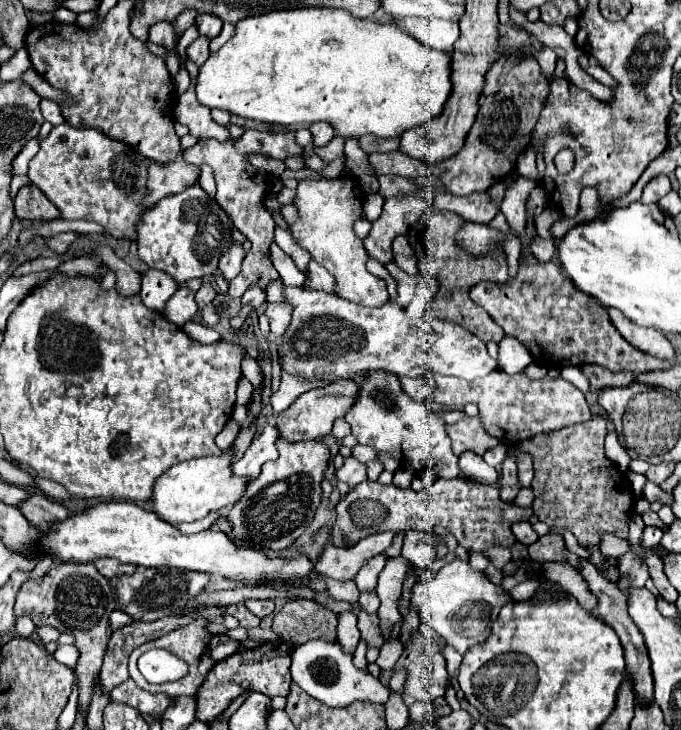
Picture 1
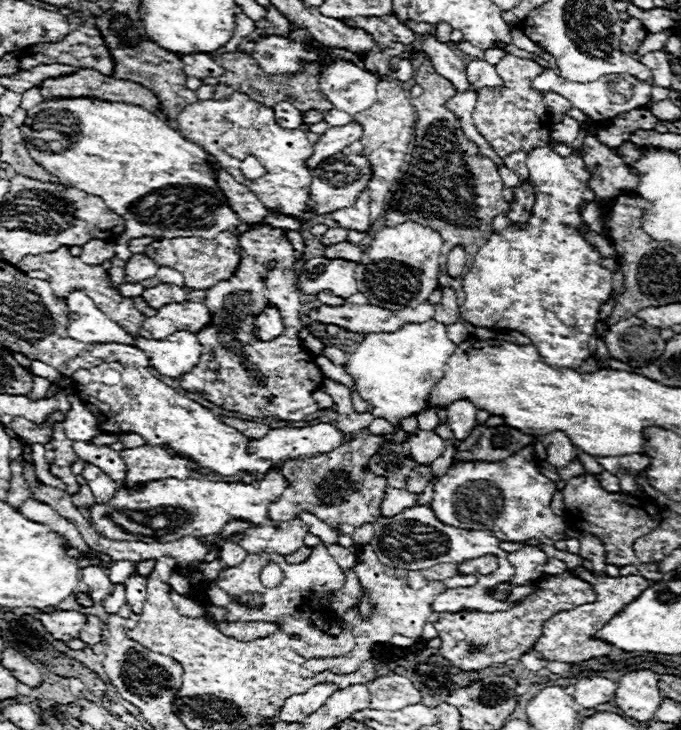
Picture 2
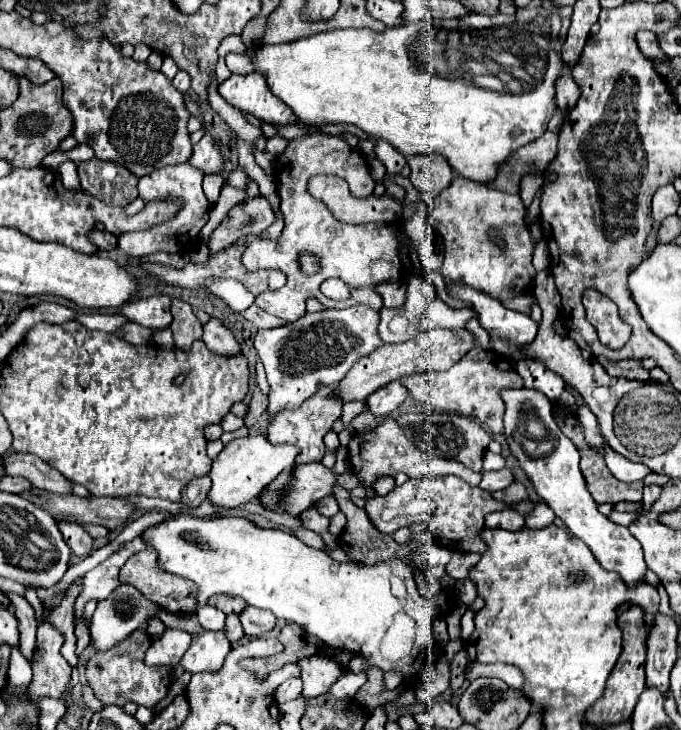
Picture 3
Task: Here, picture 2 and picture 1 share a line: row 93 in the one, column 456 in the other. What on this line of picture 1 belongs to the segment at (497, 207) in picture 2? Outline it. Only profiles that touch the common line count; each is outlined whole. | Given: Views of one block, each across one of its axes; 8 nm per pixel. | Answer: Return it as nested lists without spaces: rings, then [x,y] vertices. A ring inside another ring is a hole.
[[[464,418],[456,424],[448,424],[446,431],[450,440],[452,440],[452,448],[456,454],[464,452],[464,450],[474,450],[476,454],[484,454],[486,450],[494,448],[500,444],[498,438],[490,436],[484,428],[482,428],[482,418]]]

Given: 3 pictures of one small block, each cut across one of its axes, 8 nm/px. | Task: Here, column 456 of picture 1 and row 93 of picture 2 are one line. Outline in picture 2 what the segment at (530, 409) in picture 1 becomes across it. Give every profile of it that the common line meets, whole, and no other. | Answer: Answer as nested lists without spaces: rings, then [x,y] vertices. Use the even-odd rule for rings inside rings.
[[[380,80],[378,82],[378,102],[364,110],[364,112],[358,112],[354,116],[354,122],[362,124],[362,156],[366,156],[372,164],[372,170],[374,170],[374,176],[368,184],[368,192],[370,192],[370,220],[376,222],[380,212],[382,212],[382,206],[384,206],[384,198],[392,186],[392,182],[398,178],[400,174],[400,166],[406,158],[406,152],[408,152],[408,144],[410,140],[414,138],[414,122],[416,122],[416,114],[414,114],[414,108],[410,104],[410,94],[400,88],[396,82],[388,82],[388,80]]]

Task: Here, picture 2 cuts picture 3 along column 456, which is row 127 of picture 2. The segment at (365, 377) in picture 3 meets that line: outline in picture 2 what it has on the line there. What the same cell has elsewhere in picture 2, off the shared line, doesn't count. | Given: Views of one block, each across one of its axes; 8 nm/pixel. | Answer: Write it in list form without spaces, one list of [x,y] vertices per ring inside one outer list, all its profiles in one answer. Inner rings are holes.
[[[350,122],[346,126],[330,126],[316,142],[314,154],[306,160],[308,170],[316,170],[316,164],[326,160],[328,156],[342,152],[348,144],[360,140],[360,136],[362,136],[362,126],[356,122]]]

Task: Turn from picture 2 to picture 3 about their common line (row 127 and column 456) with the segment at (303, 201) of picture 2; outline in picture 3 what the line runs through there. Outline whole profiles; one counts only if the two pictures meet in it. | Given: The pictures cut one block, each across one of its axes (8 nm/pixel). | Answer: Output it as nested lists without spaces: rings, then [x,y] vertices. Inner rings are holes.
[[[462,176],[452,180],[452,184],[438,196],[428,216],[430,228],[442,236],[446,244],[446,260],[440,268],[444,280],[464,282],[498,300],[526,292],[534,282],[536,270],[532,266],[534,242],[524,224],[524,214],[526,208],[518,194],[488,190]],[[492,232],[498,232],[504,238],[504,248],[490,240]]]

